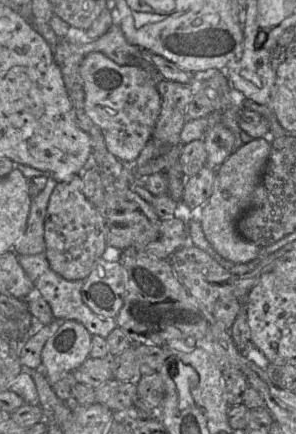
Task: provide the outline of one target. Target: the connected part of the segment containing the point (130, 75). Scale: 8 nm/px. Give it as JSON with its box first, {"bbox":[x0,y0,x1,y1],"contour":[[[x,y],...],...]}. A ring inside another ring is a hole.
{"bbox":[80,52,161,163],"contour":[[[90,52],[84,57],[80,65],[80,75],[85,92],[85,113],[101,130],[107,150],[123,163],[137,159],[152,138],[161,109],[161,96],[156,88],[157,82],[139,66],[119,65],[101,52]]]}

